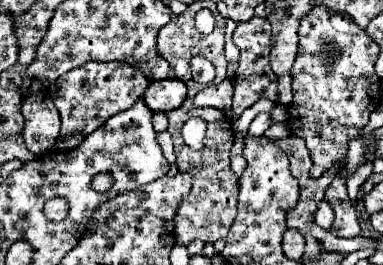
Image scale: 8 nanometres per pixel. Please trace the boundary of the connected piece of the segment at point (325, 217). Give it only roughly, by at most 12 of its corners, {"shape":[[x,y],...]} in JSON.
{"shape":[[326,201],[318,205],[316,223],[330,231],[334,223],[332,207]]}

